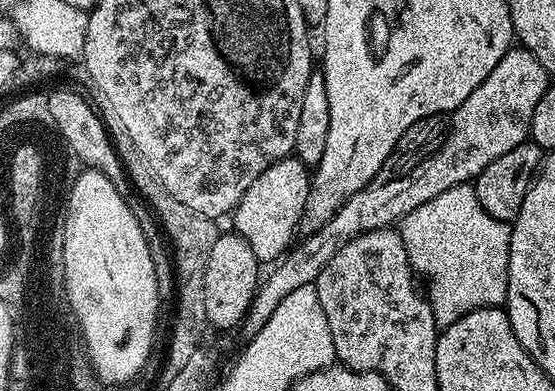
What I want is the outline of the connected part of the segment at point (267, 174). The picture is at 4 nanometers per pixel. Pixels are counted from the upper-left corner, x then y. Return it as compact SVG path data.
M298 156L281 158L276 164L264 168L256 180L252 180L248 192L244 192L240 204L232 211L233 233L248 240L248 248L256 252L259 263L277 263L295 241L298 221L303 221L306 212L311 177L311 167L306 167Z

